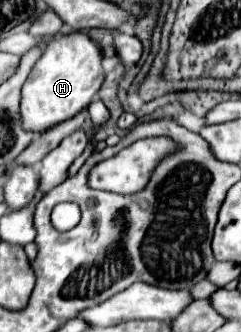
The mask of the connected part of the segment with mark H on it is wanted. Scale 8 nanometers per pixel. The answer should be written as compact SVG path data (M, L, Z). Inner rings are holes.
M70 31L66 35L54 37L46 45L42 57L36 61L26 85L22 87L20 113L26 129L42 133L42 129L50 129L50 125L74 117L74 113L80 113L80 109L92 103L102 81L102 51L88 33Z

